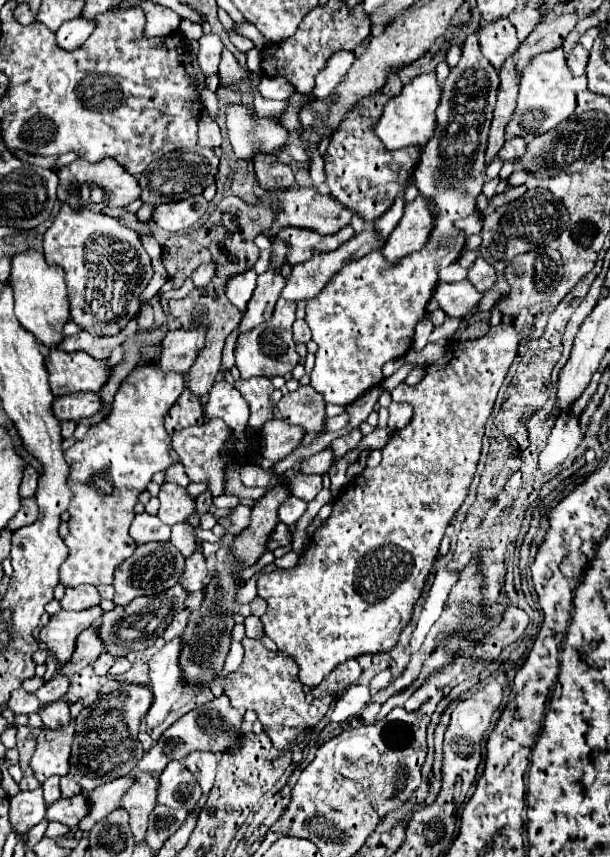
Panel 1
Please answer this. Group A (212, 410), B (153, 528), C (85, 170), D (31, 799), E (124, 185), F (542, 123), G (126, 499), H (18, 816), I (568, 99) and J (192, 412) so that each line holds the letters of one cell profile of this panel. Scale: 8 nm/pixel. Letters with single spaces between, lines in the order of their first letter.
A
B
C E
D H
F I
G
J

